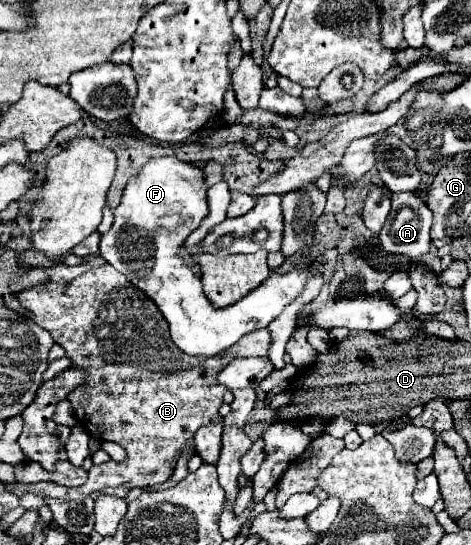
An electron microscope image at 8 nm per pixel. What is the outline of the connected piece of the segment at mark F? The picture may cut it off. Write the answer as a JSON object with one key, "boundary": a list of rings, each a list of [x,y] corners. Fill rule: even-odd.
{"boundary":[[[153,158],[129,178],[121,204],[115,208],[115,222],[99,240],[99,254],[157,304],[169,324],[171,340],[185,354],[193,356],[219,354],[233,346],[241,336],[267,328],[269,322],[273,322],[283,308],[303,292],[309,274],[323,272],[313,264],[289,274],[271,272],[271,276],[257,286],[257,290],[241,298],[241,302],[229,308],[215,308],[203,296],[201,280],[193,280],[197,276],[179,256],[185,240],[201,226],[207,214],[209,206],[203,170],[179,158]]]}

